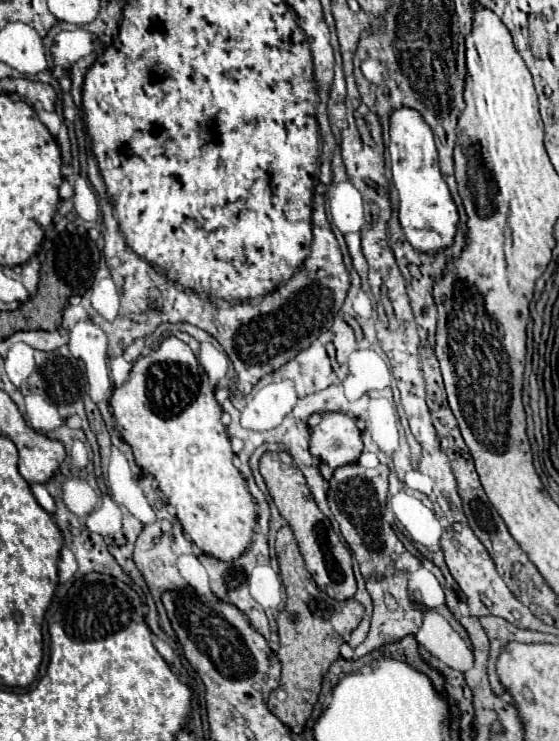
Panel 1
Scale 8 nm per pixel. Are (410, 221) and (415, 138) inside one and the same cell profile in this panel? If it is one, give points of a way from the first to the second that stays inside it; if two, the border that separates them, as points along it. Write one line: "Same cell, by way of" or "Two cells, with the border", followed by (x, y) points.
Same cell, by way of (414, 176), (410, 149)

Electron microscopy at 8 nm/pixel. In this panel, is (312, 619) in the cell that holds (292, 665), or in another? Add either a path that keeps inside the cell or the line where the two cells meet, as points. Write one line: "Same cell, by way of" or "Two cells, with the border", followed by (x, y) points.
Same cell, by way of (300, 642)

